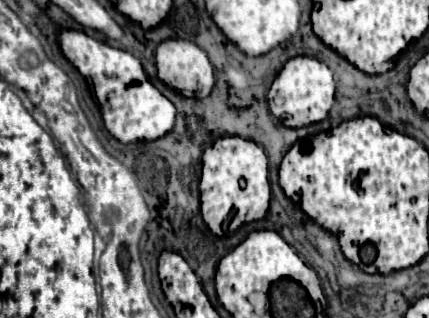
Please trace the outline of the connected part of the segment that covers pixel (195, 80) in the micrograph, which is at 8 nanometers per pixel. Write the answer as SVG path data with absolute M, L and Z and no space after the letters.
M166 39L156 47L156 71L158 71L158 79L162 83L166 83L168 87L176 89L180 95L186 97L208 97L212 87L214 87L214 67L208 61L208 55L204 53L204 49L200 49L196 43L192 41L184 41L184 39Z

